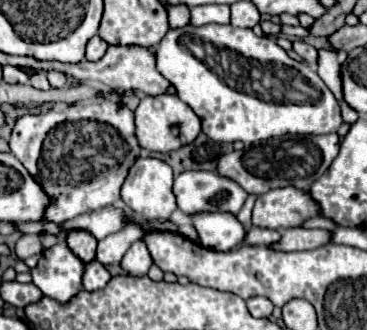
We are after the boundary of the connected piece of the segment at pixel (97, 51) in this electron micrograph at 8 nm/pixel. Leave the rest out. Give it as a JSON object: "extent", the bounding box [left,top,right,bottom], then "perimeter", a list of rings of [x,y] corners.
{"extent":[86,35,108,61],"perimeter":[[[94,35],[86,45],[86,59],[88,61],[98,61],[106,53],[106,49],[108,49],[108,43],[104,39],[100,39],[98,35]]]}

